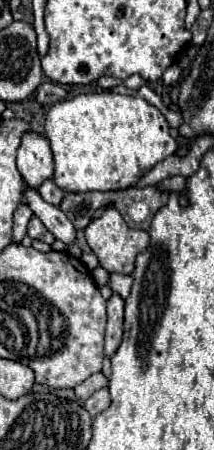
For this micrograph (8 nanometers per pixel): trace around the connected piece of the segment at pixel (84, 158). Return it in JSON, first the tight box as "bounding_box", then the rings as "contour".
{"bounding_box":[45,91,177,193],"contour":[[[111,91],[83,93],[73,99],[55,103],[45,117],[45,135],[51,143],[55,159],[53,181],[59,189],[69,193],[127,189],[135,185],[143,175],[147,175],[159,161],[177,151],[177,141],[169,135],[169,123],[161,111],[157,111],[141,97],[119,95]]]}

